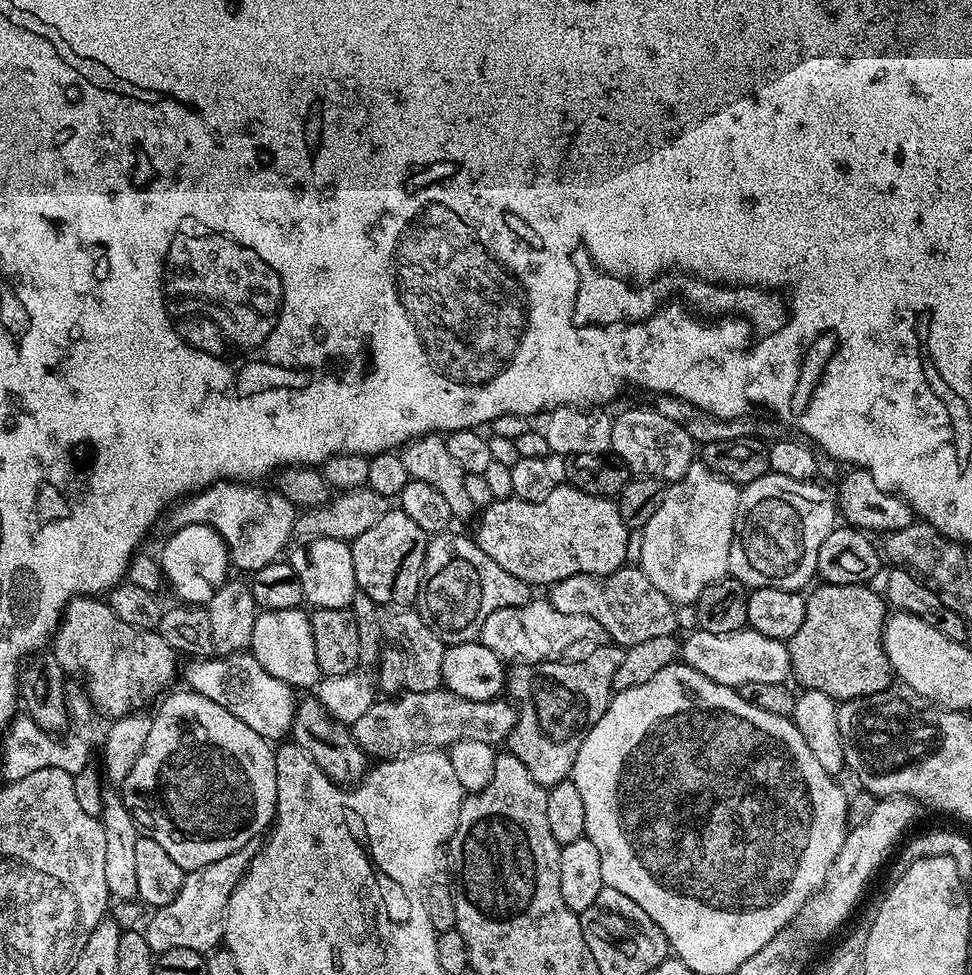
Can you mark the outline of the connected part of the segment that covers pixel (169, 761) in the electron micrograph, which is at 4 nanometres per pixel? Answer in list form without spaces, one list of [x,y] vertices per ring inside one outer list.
[[[191,690],[176,691],[169,691],[159,701],[160,709],[152,716],[146,746],[142,746],[134,770],[124,779],[122,803],[130,810],[143,835],[154,838],[178,866],[191,870],[210,866],[210,862],[218,862],[218,858],[242,850],[246,842],[256,840],[259,832],[263,833],[273,823],[276,753],[269,740],[262,738],[262,734],[254,734],[254,730],[250,730],[242,718],[234,718],[226,706],[218,706],[218,702],[210,702],[210,698],[202,698],[202,694]]]

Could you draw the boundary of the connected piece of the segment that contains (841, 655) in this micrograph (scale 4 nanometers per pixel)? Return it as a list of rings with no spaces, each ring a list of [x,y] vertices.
[[[821,583],[819,587],[813,587],[807,593],[806,618],[802,618],[798,634],[794,634],[786,642],[794,680],[796,678],[800,683],[801,689],[822,690],[822,694],[830,694],[837,702],[852,700],[855,696],[872,696],[889,687],[893,683],[894,673],[884,649],[885,597],[877,589],[876,593],[868,584]]]

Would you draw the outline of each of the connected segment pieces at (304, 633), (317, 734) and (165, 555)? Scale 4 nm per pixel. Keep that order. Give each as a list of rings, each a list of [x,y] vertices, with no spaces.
[[[303,607],[290,610],[261,611],[254,622],[250,655],[274,678],[286,682],[293,690],[315,689],[322,677],[318,657],[314,654],[314,634],[310,634],[309,613]]]
[[[315,698],[301,699],[296,705],[296,713],[292,719],[291,743],[297,744],[310,758],[314,758],[317,766],[332,779],[335,784],[351,786],[359,784],[360,779],[370,767],[370,757],[358,746],[352,736],[349,725],[338,722]]]
[[[191,524],[185,528],[176,528],[173,536],[164,544],[158,553],[158,561],[167,587],[177,596],[177,601],[188,606],[207,606],[210,598],[218,594],[218,590],[230,576],[228,548],[224,540],[210,526]]]

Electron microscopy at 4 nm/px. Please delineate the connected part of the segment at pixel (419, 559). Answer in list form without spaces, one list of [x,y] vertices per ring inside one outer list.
[[[389,510],[386,518],[351,541],[357,589],[365,592],[377,606],[415,605],[420,598],[420,583],[429,539],[429,533],[424,532],[422,526],[418,526],[405,512]]]

